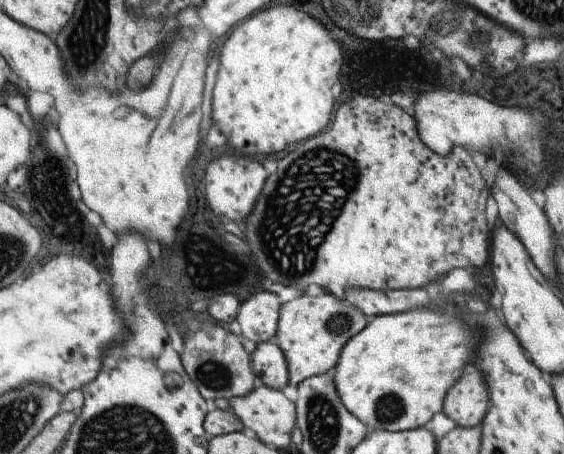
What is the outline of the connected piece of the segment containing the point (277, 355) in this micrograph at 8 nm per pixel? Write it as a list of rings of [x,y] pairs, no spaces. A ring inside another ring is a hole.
[[[276,340],[258,343],[252,361],[256,375],[267,386],[283,390],[290,385],[288,357]]]

